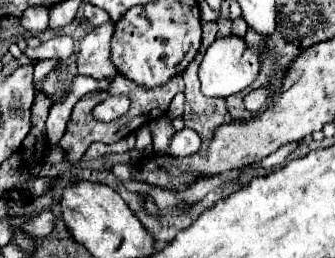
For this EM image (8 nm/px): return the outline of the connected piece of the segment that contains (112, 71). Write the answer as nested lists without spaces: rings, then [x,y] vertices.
[[[106,22],[96,26],[82,42],[78,52],[78,72],[86,72],[98,80],[116,76],[116,68],[110,62],[110,36],[114,34],[114,24]]]

